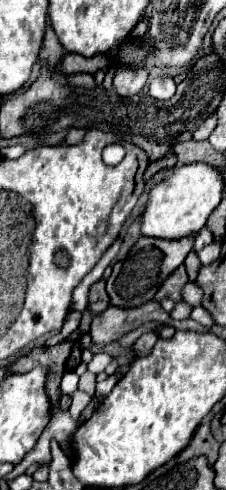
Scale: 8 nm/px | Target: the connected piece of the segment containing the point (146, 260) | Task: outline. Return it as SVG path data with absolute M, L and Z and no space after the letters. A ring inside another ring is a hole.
M142 236L124 260L118 260L112 266L112 274L106 280L106 292L110 296L110 304L118 308L136 308L146 304L154 298L160 284L178 268L188 252L192 252L192 238L188 240L160 240L160 238L146 238Z

